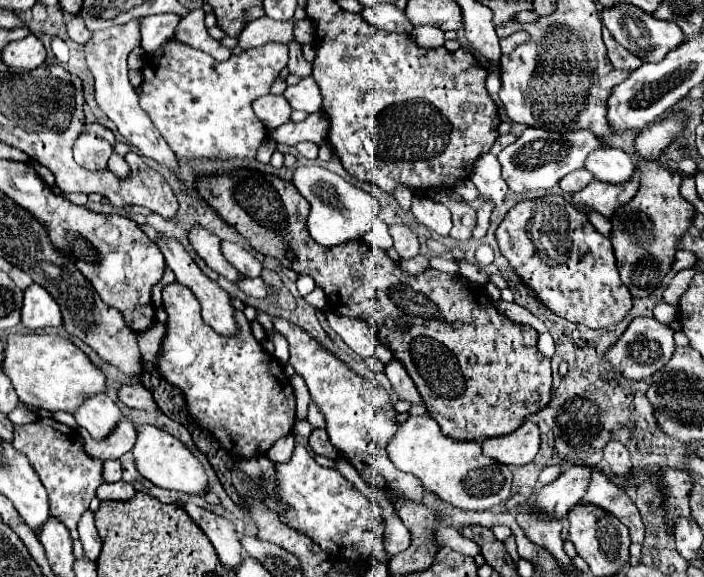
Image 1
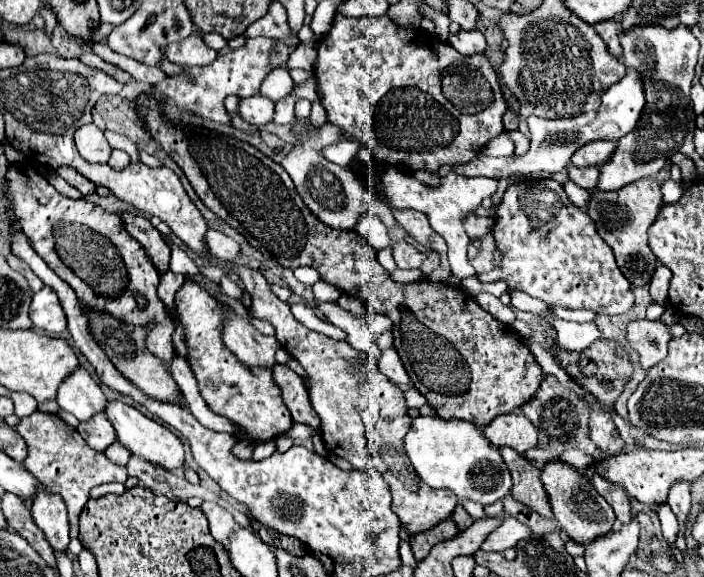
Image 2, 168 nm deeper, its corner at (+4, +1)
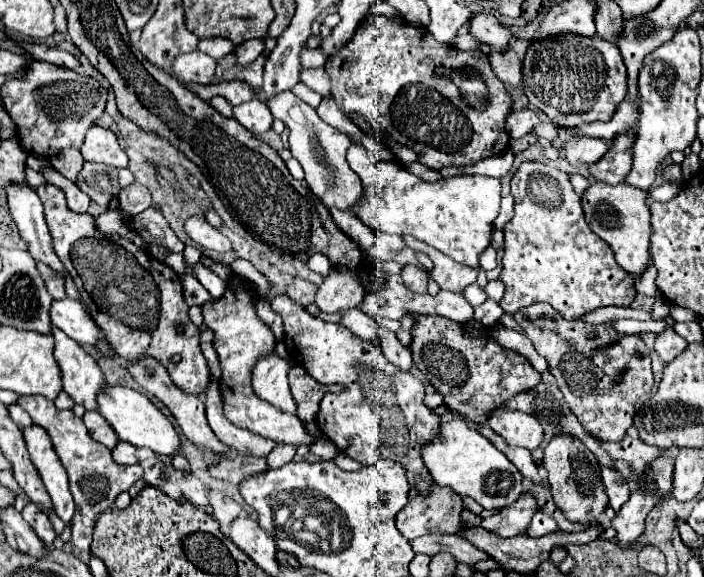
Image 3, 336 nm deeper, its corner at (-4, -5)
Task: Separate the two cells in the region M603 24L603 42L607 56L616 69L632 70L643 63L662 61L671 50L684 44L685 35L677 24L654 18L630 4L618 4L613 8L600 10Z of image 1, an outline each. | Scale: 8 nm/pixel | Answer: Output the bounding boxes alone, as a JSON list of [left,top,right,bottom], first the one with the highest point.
[[600,4,685,63],[602,27,643,73]]

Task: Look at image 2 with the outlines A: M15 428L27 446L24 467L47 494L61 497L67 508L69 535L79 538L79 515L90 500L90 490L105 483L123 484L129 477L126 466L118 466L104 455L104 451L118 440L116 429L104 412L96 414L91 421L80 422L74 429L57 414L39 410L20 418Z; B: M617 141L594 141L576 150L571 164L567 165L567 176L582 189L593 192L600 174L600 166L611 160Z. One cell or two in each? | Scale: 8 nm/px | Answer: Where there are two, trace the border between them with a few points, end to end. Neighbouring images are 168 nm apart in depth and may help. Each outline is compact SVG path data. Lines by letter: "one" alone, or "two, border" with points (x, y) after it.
A: two, border (77, 429), (79, 435), (88, 445), (97, 452), (103, 453)
B: two, border (570, 164), (578, 167), (598, 167)

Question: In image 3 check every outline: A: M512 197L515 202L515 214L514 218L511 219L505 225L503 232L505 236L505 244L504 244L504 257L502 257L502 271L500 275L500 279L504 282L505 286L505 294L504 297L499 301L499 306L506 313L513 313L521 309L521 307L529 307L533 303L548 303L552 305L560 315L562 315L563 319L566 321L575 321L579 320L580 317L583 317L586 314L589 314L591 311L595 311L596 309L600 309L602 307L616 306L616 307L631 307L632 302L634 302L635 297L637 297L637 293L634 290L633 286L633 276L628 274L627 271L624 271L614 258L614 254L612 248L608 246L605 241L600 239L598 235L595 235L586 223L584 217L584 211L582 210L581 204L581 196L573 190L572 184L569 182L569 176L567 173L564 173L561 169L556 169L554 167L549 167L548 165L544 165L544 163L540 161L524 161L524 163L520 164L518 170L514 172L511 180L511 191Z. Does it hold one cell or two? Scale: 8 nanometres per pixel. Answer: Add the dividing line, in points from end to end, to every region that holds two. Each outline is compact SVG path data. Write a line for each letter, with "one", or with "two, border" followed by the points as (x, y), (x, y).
A: one

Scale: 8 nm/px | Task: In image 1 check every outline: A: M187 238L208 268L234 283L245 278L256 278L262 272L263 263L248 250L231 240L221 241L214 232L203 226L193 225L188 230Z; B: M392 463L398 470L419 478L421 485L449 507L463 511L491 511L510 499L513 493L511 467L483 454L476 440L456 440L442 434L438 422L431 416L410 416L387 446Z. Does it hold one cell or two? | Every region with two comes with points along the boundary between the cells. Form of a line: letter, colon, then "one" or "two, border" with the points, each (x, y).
A: two, border (221, 241), (221, 254), (245, 277)
B: one

